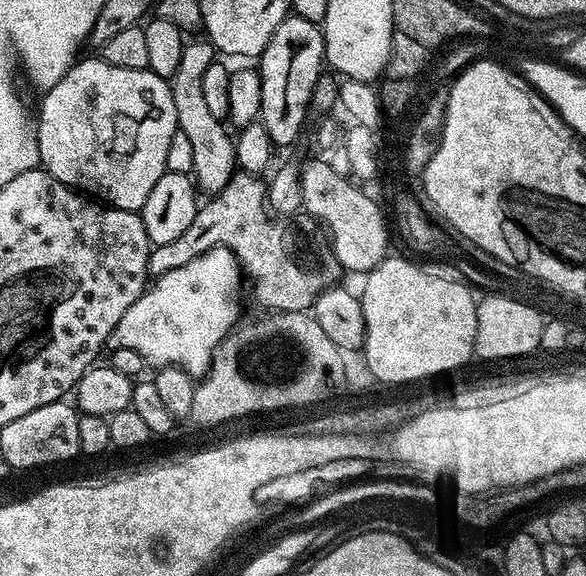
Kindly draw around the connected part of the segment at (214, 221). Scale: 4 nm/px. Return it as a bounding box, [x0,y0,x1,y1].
[148,170,342,312]

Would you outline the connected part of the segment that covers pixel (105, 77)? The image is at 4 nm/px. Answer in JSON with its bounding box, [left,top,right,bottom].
[34,58,178,212]

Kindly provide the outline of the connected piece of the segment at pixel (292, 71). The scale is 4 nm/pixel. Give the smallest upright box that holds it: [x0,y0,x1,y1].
[258,14,325,145]

